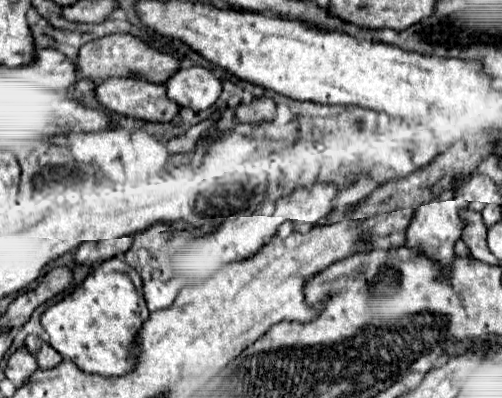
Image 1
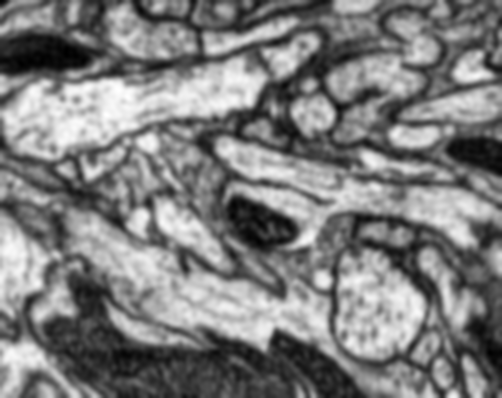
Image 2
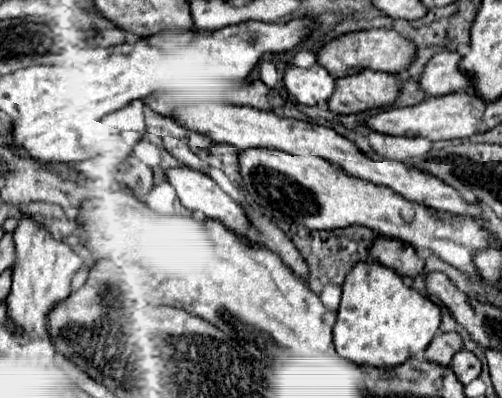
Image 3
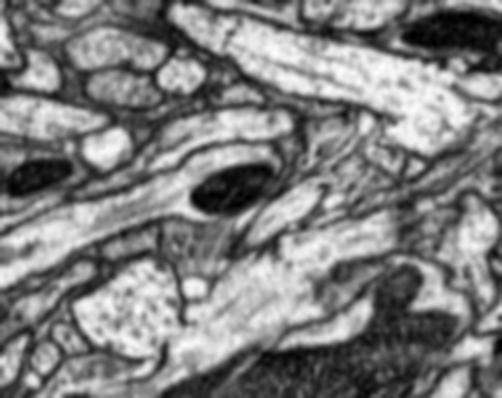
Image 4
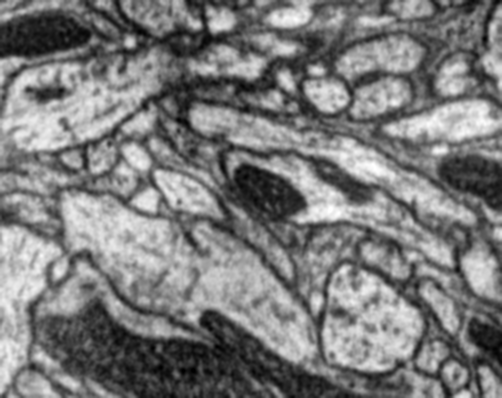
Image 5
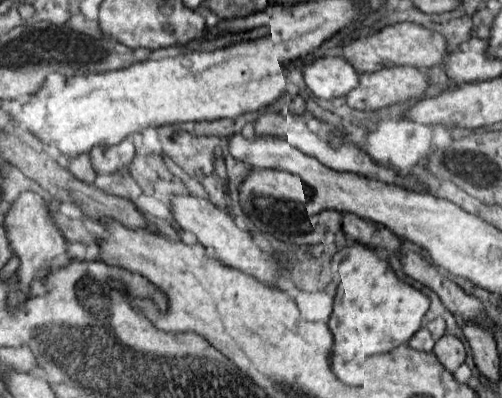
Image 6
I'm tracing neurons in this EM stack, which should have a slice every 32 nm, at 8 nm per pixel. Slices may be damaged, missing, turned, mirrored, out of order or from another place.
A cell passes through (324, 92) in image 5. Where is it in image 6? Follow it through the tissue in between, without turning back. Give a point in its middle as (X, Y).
(327, 78)

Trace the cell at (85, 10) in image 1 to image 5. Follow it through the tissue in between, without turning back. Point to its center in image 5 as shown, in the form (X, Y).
(409, 3)

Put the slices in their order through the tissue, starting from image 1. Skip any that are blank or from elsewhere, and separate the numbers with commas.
1, 6, 4, 2, 3, 5

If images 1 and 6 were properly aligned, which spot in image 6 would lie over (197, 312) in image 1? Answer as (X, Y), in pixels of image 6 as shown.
(279, 322)

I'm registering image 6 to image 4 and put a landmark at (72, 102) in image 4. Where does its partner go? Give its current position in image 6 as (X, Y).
(436, 94)

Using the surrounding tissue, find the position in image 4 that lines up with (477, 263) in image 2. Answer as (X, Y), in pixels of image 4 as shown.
(30, 276)

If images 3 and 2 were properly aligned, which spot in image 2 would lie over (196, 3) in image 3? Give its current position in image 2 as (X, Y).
(206, 35)

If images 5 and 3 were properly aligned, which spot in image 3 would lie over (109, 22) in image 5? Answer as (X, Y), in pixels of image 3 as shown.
(86, 18)

